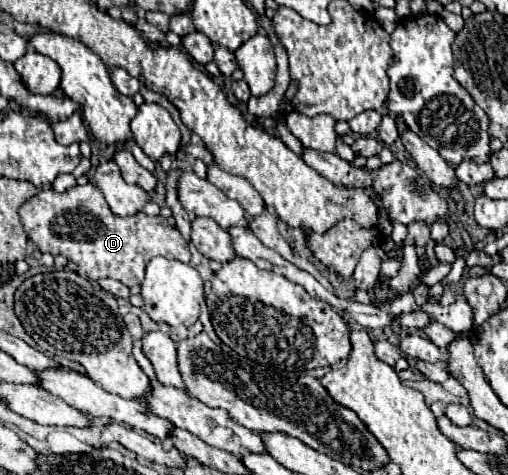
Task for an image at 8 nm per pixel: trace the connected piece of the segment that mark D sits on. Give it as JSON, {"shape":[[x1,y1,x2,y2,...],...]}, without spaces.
{"shape":[[86,183,84,187,76,185,64,193,56,193,52,189,36,193,20,205,20,221,26,235,42,253,48,251,54,257,64,255,68,261,76,263,90,281,110,277,122,281,126,287,140,285,146,263,156,255,190,263,188,243,162,215,148,217,140,211,122,219,108,209,104,195,92,183]]}

